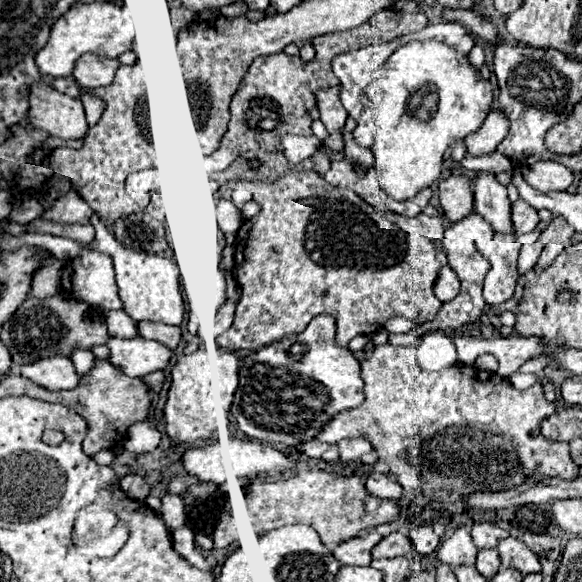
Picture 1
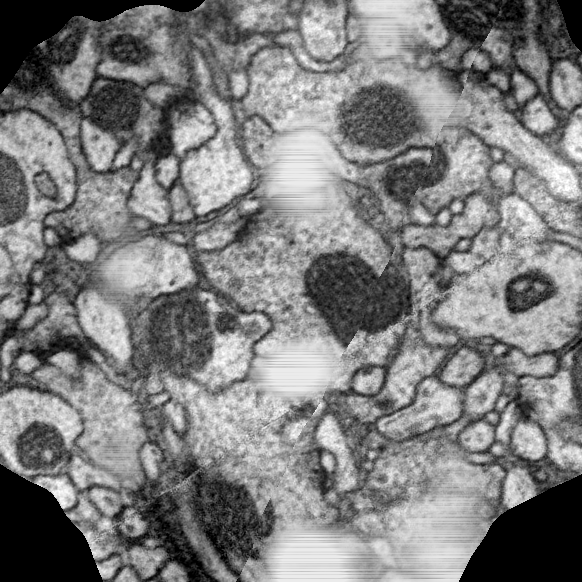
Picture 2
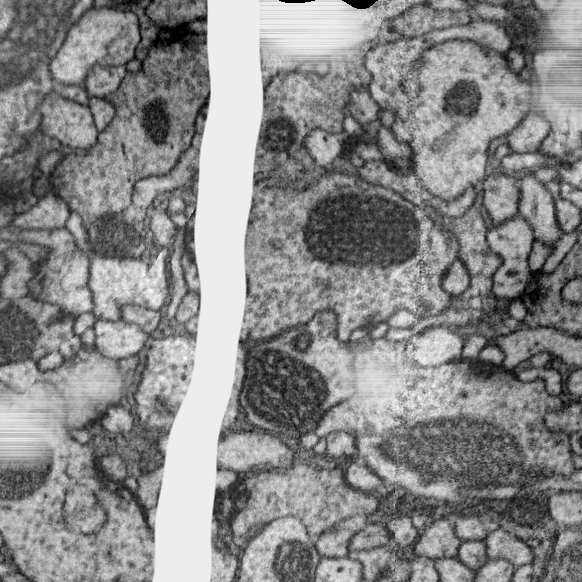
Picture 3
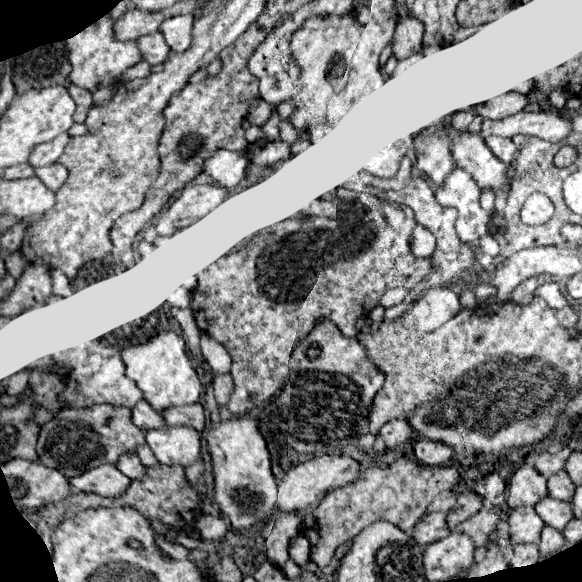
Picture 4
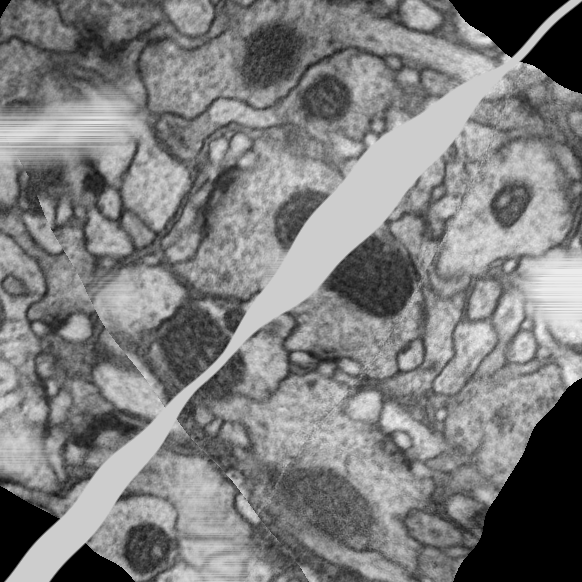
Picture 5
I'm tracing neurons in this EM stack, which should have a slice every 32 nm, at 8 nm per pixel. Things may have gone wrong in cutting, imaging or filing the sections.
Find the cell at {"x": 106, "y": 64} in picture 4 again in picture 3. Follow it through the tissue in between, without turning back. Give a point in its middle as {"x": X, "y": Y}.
{"x": 174, "y": 3}

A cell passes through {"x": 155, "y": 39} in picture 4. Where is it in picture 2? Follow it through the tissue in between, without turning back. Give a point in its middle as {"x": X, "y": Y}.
{"x": 523, "y": 87}

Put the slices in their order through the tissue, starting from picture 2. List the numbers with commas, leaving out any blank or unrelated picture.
2, 5, 1, 3, 4

